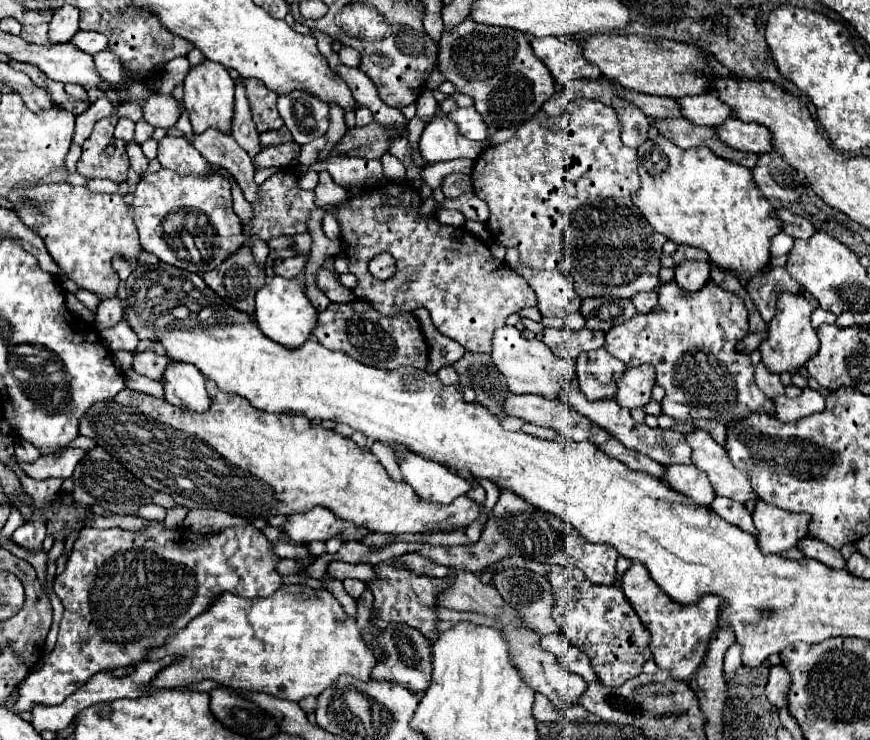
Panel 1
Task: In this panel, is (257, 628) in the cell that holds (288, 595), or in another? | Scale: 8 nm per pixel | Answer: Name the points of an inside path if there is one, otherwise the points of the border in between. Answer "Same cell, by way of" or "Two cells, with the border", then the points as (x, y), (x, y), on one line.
Same cell, by way of (269, 620), (256, 626)

